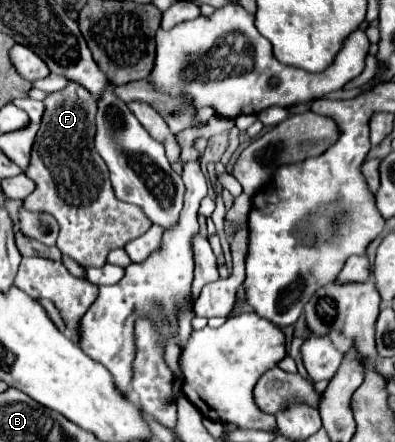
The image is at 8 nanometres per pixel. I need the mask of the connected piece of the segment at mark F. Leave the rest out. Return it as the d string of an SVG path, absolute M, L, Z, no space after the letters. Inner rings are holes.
M69 81L63 91L49 93L43 99L43 105L41 127L25 171L37 183L37 189L23 201L23 207L37 213L45 207L61 227L57 239L61 253L73 257L79 265L101 267L111 249L125 247L153 223L145 217L141 207L119 201L113 193L109 169L93 147L97 99L93 99L79 83Z

